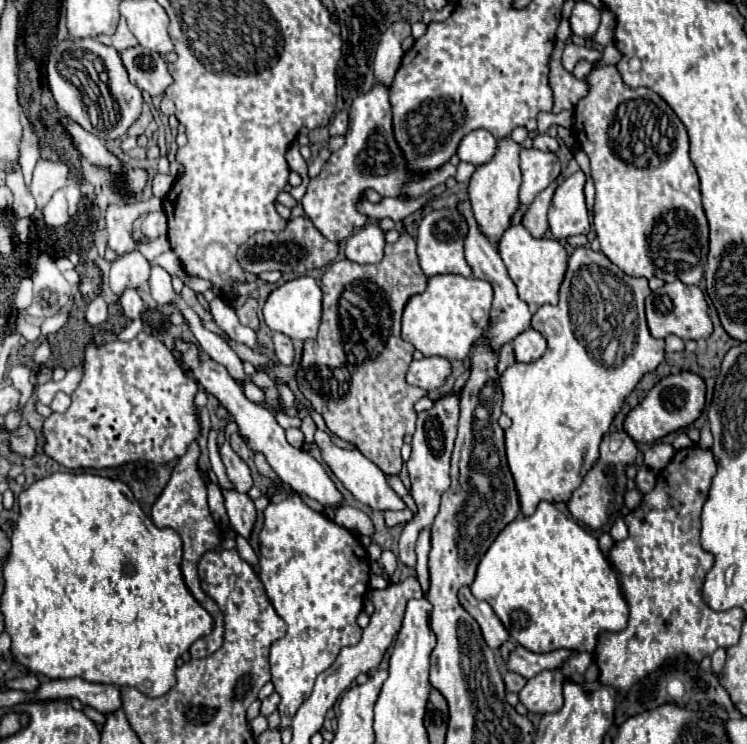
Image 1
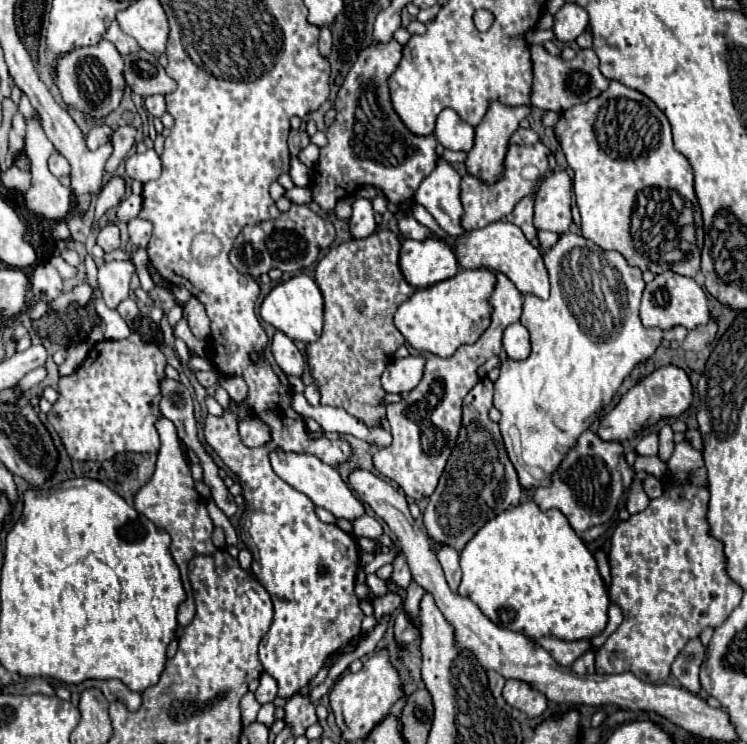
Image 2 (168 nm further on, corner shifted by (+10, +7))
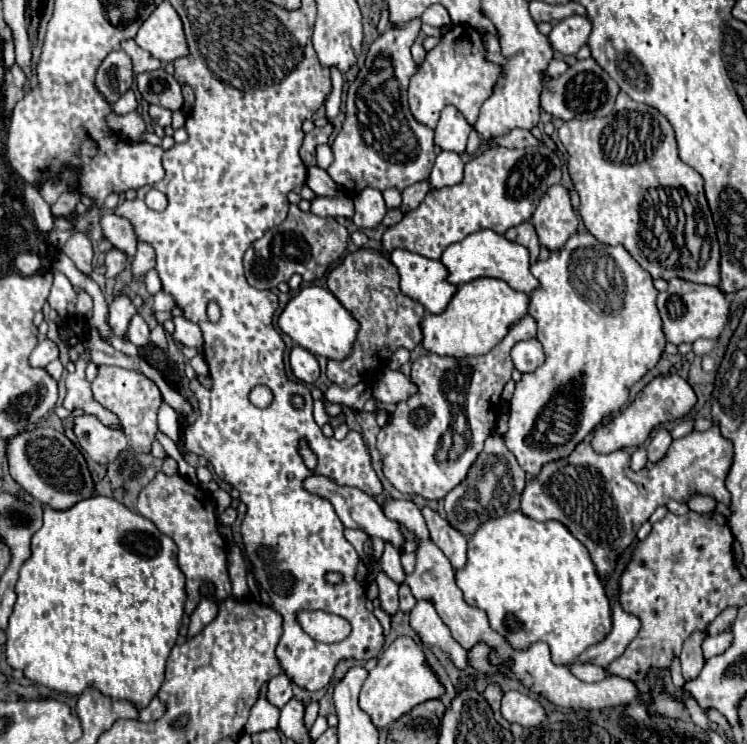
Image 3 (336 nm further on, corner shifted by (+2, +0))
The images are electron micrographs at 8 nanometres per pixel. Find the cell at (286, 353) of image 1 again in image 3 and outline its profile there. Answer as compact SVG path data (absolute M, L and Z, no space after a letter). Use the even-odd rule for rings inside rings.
M300 346L292 348L292 352L290 352L290 366L292 366L292 372L306 384L316 382L318 376L320 376L318 360L306 348L300 348Z

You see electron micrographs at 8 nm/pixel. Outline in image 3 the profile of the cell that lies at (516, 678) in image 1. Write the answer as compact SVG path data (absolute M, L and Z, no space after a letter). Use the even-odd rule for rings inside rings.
M488 684L488 688L484 690L484 698L488 700L488 704L490 704L490 708L494 710L494 716L498 716L498 708L500 708L500 698L502 698L502 690L500 690L500 686L498 684Z

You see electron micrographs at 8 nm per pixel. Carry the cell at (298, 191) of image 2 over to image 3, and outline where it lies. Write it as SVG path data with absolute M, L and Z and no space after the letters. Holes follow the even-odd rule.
M318 196L316 200L312 200L312 212L316 216L344 216L344 218L352 218L354 216L354 204L350 196L340 196L340 198L330 198L330 196Z

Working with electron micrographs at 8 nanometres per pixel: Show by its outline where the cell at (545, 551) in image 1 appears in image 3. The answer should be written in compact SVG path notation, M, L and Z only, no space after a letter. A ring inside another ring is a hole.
M518 510L508 516L486 520L468 538L468 562L464 568L456 570L456 584L464 592L464 600L470 606L484 610L492 630L504 636L512 648L524 650L534 642L546 642L554 664L566 666L574 662L588 646L598 644L612 628L604 584L600 582L588 550L556 520L536 522Z

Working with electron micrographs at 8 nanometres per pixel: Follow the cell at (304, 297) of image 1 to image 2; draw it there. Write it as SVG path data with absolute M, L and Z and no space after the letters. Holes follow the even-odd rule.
M300 273L294 275L288 281L278 283L262 301L260 305L260 317L270 323L272 327L276 327L278 331L282 331L284 335L288 335L290 339L298 339L304 343L312 343L320 337L322 333L322 321L324 321L324 303L322 303L322 293L318 289L318 285L314 283L312 277Z

